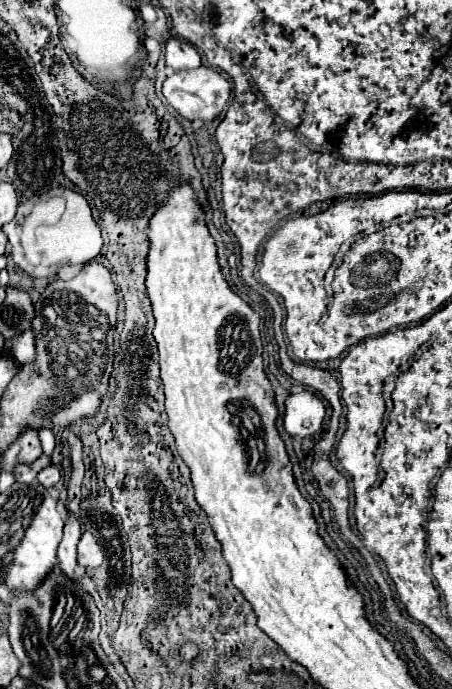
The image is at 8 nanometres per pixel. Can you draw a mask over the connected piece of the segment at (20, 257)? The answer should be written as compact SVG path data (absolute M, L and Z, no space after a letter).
M62 187L50 189L42 195L30 197L28 201L20 203L16 217L10 223L6 223L2 229L6 231L6 237L10 241L14 263L22 271L26 271L34 277L54 277L66 265L84 265L86 261L94 259L102 249L100 227L92 219L92 211L90 211L88 201L80 193L70 191L70 189L62 189Z

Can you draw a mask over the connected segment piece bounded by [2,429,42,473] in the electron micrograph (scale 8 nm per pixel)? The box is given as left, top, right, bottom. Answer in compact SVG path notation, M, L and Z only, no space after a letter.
M24 429L18 435L18 439L12 441L10 447L6 449L6 453L2 457L2 467L12 473L14 465L32 463L40 455L42 455L42 447L40 447L40 439L38 439L38 431L36 429Z

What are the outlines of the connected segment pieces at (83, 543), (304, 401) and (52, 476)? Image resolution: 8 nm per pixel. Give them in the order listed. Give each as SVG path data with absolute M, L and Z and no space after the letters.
M84 531L78 543L78 565L82 567L100 567L102 565L102 549L96 543L94 535Z
M310 391L292 393L286 399L284 429L292 437L310 437L322 429L326 407L322 399Z
M50 465L50 467L46 467L46 469L42 469L42 471L38 473L38 481L40 481L44 487L52 487L52 485L56 485L56 483L60 481L60 471L58 471L54 465Z

